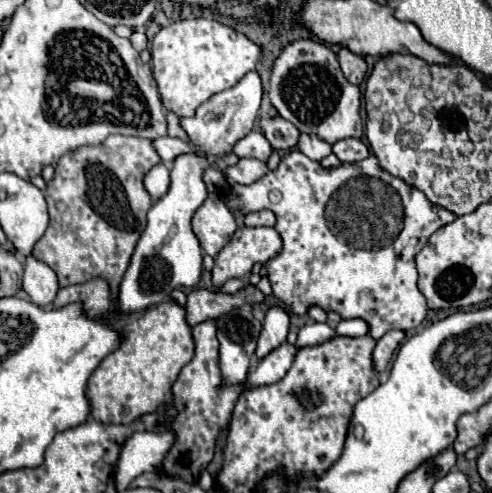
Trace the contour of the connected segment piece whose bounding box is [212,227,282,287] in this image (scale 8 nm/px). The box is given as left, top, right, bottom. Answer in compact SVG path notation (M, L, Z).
M240 227L214 259L214 285L220 287L228 279L246 277L256 263L268 263L280 249L282 239L274 227Z

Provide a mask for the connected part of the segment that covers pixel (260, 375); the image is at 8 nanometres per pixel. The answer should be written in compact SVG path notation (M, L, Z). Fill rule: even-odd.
M282 343L280 347L272 349L266 357L258 359L256 367L248 371L246 387L260 387L280 381L286 375L288 367L292 365L294 355L296 355L296 347L290 343Z

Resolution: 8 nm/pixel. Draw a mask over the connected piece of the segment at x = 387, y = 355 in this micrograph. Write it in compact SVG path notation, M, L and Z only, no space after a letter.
M388 331L388 333L378 341L376 351L374 351L374 363L376 363L376 371L378 371L378 373L382 373L382 371L388 367L388 363L390 363L390 359L392 359L394 351L400 347L400 343L402 343L404 339L406 339L406 333L404 333L404 331Z

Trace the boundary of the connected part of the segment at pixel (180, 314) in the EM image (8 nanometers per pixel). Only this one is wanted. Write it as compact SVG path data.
M174 301L146 309L118 329L118 333L122 339L118 349L114 349L90 375L86 395L96 421L132 425L142 415L156 413L168 399L172 383L194 357L194 341L184 319L184 307Z

